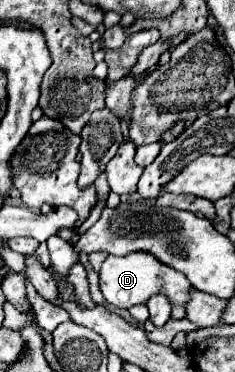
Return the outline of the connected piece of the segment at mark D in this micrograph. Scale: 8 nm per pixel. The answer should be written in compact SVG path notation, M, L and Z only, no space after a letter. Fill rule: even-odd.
M132 252L128 256L108 256L100 268L100 290L108 304L116 308L130 308L134 304L146 304L152 294L168 294L172 306L184 306L188 302L188 290L192 284L170 266L162 264L148 252Z

